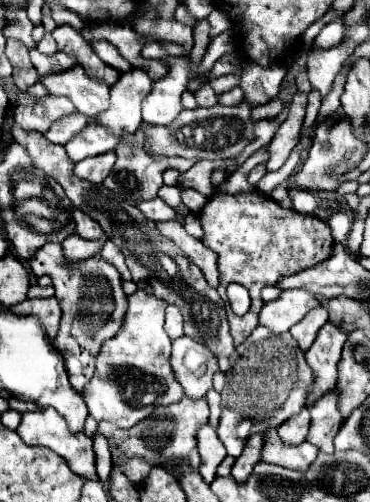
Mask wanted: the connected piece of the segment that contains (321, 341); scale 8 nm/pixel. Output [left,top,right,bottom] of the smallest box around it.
[305,322,347,402]

